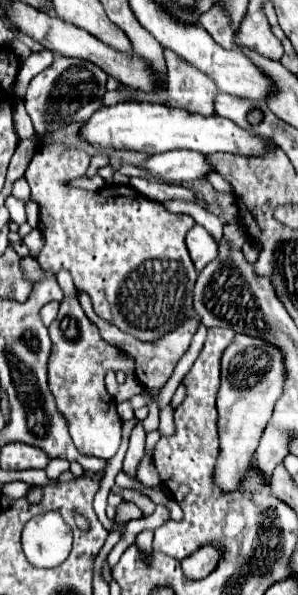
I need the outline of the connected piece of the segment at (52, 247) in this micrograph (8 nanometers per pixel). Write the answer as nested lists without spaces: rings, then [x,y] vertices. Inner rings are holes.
[[[41,145],[37,147],[25,179],[29,181],[32,201],[41,209],[39,231],[43,233],[45,245],[39,255],[39,265],[45,271],[59,273],[67,269],[75,281],[77,291],[87,293],[94,311],[102,319],[117,325],[121,331],[135,335],[143,341],[155,341],[161,335],[169,333],[181,325],[187,317],[195,315],[193,309],[193,285],[197,271],[185,249],[185,235],[195,225],[189,215],[173,215],[163,209],[161,203],[151,201],[143,195],[139,197],[121,197],[117,191],[133,191],[129,185],[111,185],[99,191],[83,191],[67,187],[69,179],[87,173],[91,155],[85,149],[71,145]]]

